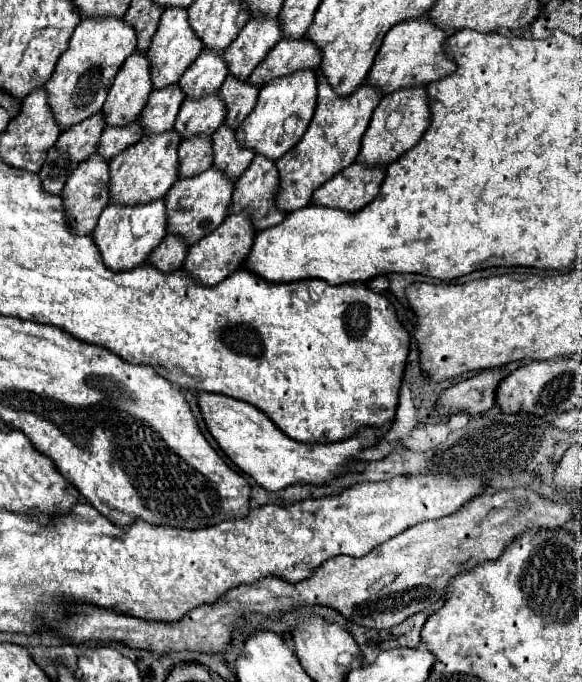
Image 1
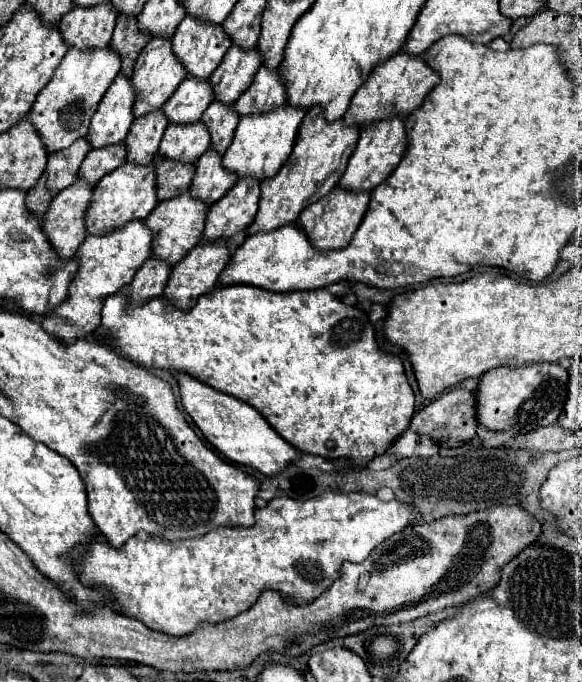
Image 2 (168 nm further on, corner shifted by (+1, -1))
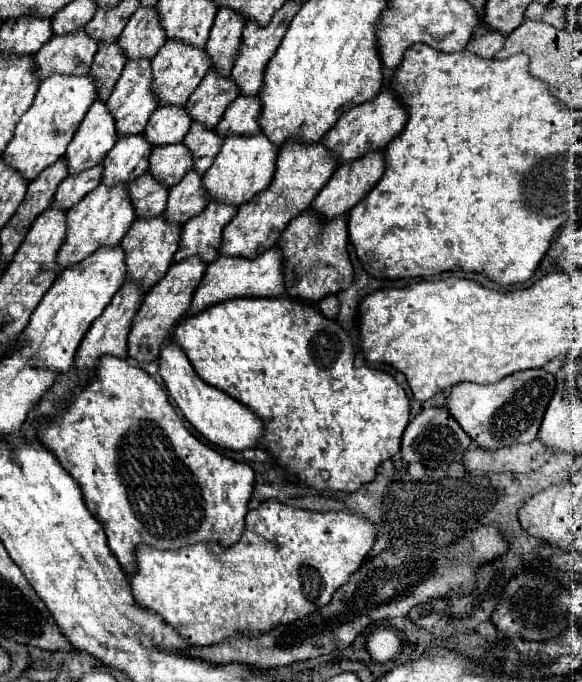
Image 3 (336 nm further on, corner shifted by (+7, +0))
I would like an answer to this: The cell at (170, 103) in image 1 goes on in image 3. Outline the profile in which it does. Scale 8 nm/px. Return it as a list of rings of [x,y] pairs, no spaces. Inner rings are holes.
[[[143,133],[121,135],[103,159],[103,183],[131,183],[149,169],[151,143]]]

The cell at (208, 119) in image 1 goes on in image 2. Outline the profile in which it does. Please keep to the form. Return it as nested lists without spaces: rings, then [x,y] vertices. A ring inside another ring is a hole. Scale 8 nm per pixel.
[[[195,122],[187,126],[171,124],[163,134],[159,154],[163,158],[195,164],[209,146],[211,146],[211,138],[207,136],[207,128],[203,128],[203,122]]]

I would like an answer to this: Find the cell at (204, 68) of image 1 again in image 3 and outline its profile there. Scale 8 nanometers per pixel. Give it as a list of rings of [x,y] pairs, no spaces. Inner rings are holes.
[[[163,105],[153,111],[149,117],[149,123],[145,127],[145,137],[151,145],[165,145],[165,143],[177,143],[183,141],[191,127],[191,117],[185,107],[177,105]]]

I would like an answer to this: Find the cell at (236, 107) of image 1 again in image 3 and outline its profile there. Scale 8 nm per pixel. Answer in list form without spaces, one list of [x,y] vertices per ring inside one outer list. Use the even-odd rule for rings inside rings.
[[[193,121],[189,133],[185,135],[183,141],[185,141],[185,145],[189,147],[189,151],[195,157],[193,167],[199,173],[205,173],[213,165],[213,159],[217,157],[221,145],[223,145],[223,135],[219,135],[215,129],[205,127],[199,121]]]

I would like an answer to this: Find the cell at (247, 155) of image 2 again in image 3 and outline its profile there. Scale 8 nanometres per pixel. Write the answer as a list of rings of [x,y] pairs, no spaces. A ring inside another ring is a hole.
[[[261,131],[257,135],[229,135],[219,155],[215,157],[213,165],[203,175],[205,189],[211,193],[213,201],[241,205],[247,199],[251,199],[255,193],[269,187],[275,173],[277,155],[279,155],[279,147],[271,143],[269,137]]]

